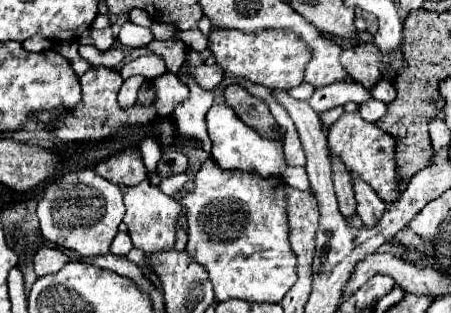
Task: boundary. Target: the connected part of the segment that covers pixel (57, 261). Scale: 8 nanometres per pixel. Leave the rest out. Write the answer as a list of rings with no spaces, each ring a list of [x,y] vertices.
[[[44,245],[44,247],[40,247],[38,253],[34,255],[34,271],[36,271],[38,277],[50,275],[50,273],[60,271],[68,261],[70,261],[70,257],[64,255],[62,249]]]

